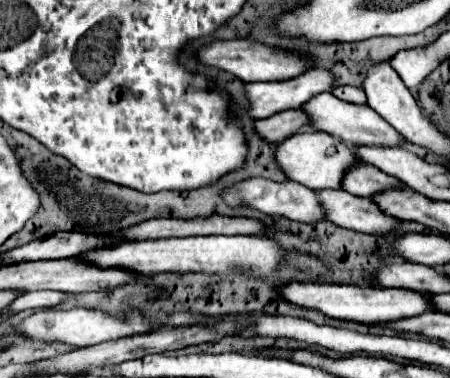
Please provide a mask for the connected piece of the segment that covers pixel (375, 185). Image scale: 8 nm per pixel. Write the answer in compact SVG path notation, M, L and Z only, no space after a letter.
M358 165L348 171L342 179L342 189L356 195L356 197L372 197L388 189L406 189L402 181L398 181L392 175L386 175L384 171L372 167L372 165Z

